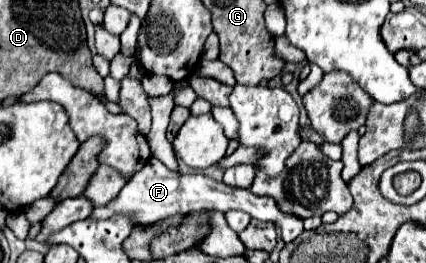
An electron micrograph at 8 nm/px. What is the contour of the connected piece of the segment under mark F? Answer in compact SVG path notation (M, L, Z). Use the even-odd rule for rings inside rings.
M151 157L147 165L127 181L127 185L119 191L117 199L113 199L113 203L107 203L105 207L95 207L89 219L109 219L109 215L129 215L133 221L147 225L175 213L189 215L189 213L199 213L203 209L217 209L217 211L239 209L239 211L249 213L253 219L271 221L281 227L285 243L297 239L297 235L303 231L303 219L297 219L297 215L285 215L285 211L281 211L277 203L273 203L273 199L253 195L251 189L229 187L205 175L181 175L177 171L169 171L155 157Z

